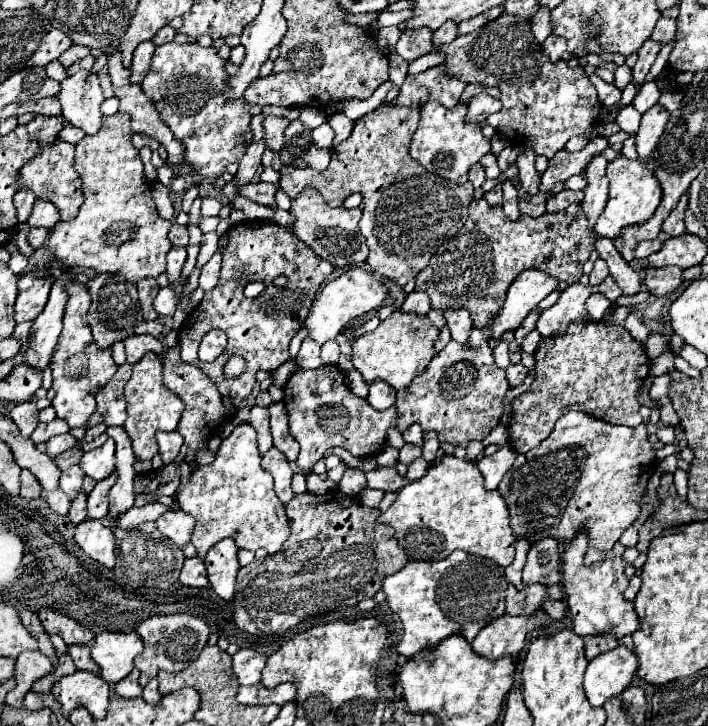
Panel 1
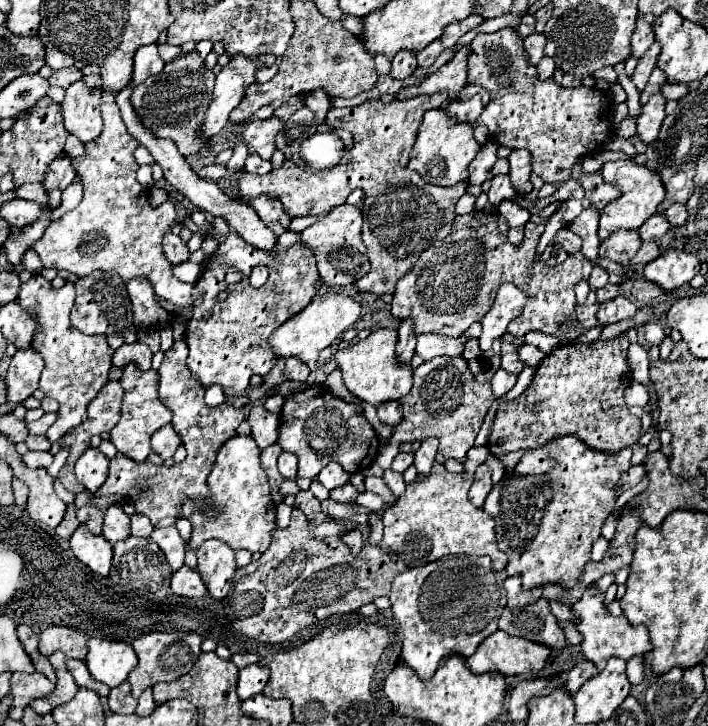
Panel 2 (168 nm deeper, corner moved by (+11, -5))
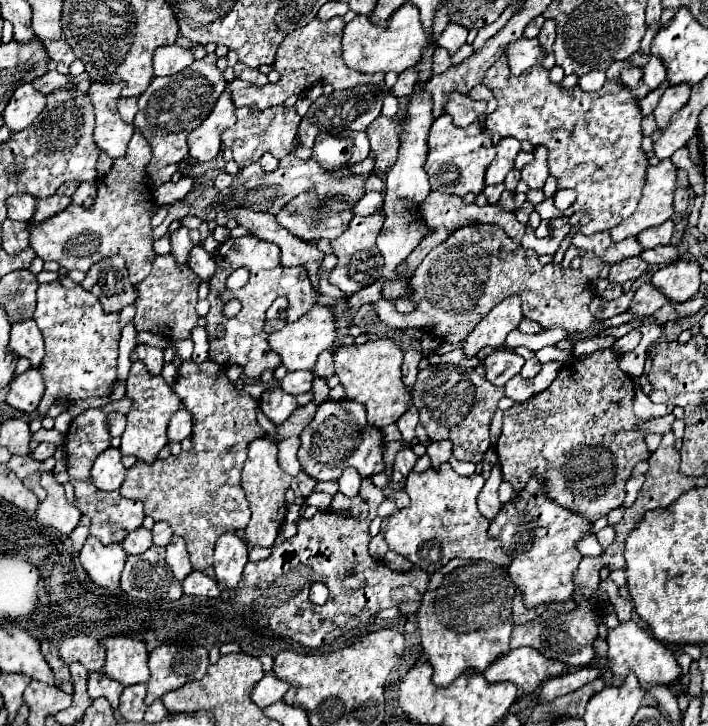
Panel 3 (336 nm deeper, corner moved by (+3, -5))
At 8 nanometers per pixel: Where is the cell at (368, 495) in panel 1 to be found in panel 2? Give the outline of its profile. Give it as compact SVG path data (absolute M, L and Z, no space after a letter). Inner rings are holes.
M364 491L364 493L360 493L360 495L358 495L356 505L362 505L362 507L374 509L374 511L380 511L380 509L382 509L386 503L382 501L382 497L378 497L378 495L370 493L370 491Z

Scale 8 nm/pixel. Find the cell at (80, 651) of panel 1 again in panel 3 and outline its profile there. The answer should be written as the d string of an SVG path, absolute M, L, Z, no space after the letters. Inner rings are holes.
M102 671L90 673L90 679L88 679L88 695L90 695L92 699L106 697L106 699L110 701L110 705L116 709L122 691L124 691L124 685L118 683L118 681L108 679Z

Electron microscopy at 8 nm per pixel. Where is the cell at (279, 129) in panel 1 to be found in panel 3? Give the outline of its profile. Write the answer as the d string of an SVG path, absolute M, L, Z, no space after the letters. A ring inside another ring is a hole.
M276 105L264 111L256 111L250 107L236 109L236 123L222 133L222 145L232 149L234 161L240 167L248 167L250 163L258 161L264 153L272 153L276 159L282 159L292 151L292 141L296 137L300 119L302 117L296 113L296 107L284 105Z

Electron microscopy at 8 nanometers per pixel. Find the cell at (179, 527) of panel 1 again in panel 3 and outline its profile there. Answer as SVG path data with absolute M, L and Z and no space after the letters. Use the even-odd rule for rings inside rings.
M172 537L170 545L166 547L166 563L172 569L174 577L178 581L184 581L186 575L192 573L192 563L188 559L188 551L186 551L186 543L180 537Z

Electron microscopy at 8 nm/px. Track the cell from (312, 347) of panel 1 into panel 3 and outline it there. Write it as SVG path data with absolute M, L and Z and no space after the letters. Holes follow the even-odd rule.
M294 371L288 373L280 385L284 385L284 391L290 391L292 395L308 393L312 389L312 373L310 371Z

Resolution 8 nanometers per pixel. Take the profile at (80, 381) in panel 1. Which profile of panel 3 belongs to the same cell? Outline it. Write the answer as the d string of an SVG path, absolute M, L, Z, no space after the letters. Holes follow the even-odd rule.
M52 281L38 287L38 305L36 305L36 319L34 319L46 339L46 355L42 359L40 371L46 385L44 397L38 405L38 417L44 419L48 415L50 405L54 403L68 403L86 397L106 397L110 385L116 379L116 359L118 359L118 343L120 343L120 315L118 313L104 313L96 295L84 291L80 285L68 289L60 281Z

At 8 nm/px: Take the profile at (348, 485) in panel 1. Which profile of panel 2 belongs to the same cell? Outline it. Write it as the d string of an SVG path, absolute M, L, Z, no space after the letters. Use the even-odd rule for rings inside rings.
M346 483L346 485L336 487L336 489L330 491L330 499L338 501L338 503L354 503L356 497L358 497L358 491L352 483Z

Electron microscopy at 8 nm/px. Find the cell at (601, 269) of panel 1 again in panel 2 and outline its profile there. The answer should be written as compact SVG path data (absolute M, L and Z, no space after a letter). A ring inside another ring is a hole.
M594 265L588 283L590 283L590 289L600 289L600 287L604 287L604 285L608 283L608 271L606 271L604 267Z

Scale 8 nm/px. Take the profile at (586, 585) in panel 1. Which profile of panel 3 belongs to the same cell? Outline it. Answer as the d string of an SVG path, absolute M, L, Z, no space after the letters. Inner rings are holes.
M634 621L628 623L620 623L616 629L610 629L608 633L608 665L610 671L614 675L612 685L620 687L624 683L624 679L628 677L628 673L634 673L640 681L640 687L656 687L656 685L664 685L664 687L672 687L674 681L682 675L680 665L676 663L674 651L666 645L662 645L660 641L652 639L650 633L646 633L642 627L638 627Z

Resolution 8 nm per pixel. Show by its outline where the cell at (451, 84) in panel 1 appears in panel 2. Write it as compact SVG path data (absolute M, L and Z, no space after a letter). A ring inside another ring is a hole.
M462 47L448 63L444 63L436 73L430 73L420 85L408 85L396 93L396 99L410 99L416 95L446 93L448 103L458 99L462 87L466 85L466 59L468 47Z

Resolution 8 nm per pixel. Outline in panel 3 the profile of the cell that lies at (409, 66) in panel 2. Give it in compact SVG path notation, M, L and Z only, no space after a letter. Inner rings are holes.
M410 67L408 71L400 73L396 85L392 87L392 95L396 95L396 97L408 97L408 95L412 95L414 85L416 85L416 71L414 71L414 67Z

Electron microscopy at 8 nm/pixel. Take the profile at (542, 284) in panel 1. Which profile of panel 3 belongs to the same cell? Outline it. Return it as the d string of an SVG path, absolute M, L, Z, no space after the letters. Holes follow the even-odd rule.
M518 295L506 297L466 337L462 347L464 357L470 359L484 347L498 347L506 339L506 335L518 327L520 319L522 319L522 309Z

